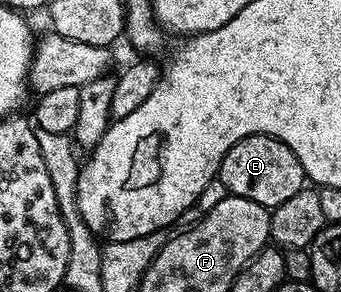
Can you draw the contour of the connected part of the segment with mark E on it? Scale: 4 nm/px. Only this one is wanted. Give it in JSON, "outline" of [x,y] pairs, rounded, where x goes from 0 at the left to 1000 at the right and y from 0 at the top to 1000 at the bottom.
{"outline":[[[748,455],[686,490],[686,503],[674,503],[651,545],[639,616],[677,671],[733,682],[789,723],[839,695],[839,682],[874,668],[874,654],[897,634],[891,575],[874,531],[862,531],[839,490],[777,455]]]}

